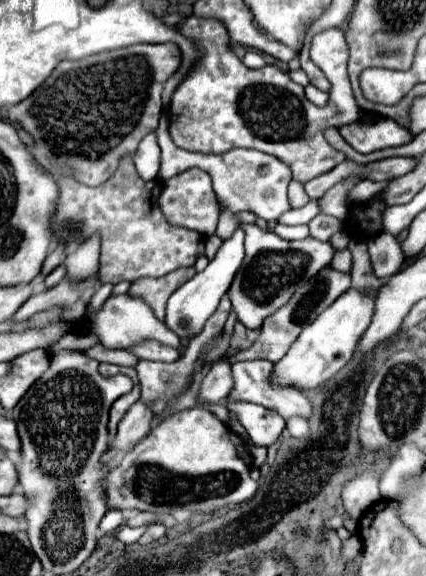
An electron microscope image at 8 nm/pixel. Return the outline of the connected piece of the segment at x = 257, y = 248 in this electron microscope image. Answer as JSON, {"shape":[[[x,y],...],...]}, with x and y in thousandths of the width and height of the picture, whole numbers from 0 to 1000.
{"shape":[[[566,389],[575,403],[575,451],[538,500],[547,538],[556,552],[589,573],[608,569],[617,552],[660,535],[692,507],[692,490],[721,479],[739,479],[749,465],[763,465],[782,448],[782,431],[772,420],[749,420],[739,413],[674,420],[646,403],[622,403],[603,389]]]}

